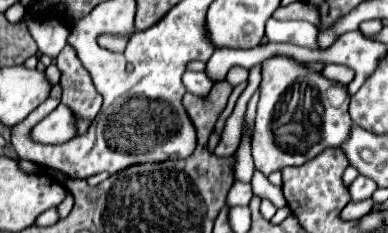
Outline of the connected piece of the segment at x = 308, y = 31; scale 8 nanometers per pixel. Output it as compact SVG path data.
M270 18L266 24L268 42L290 42L296 46L319 50L316 34L318 28L314 28L310 22L280 22Z

